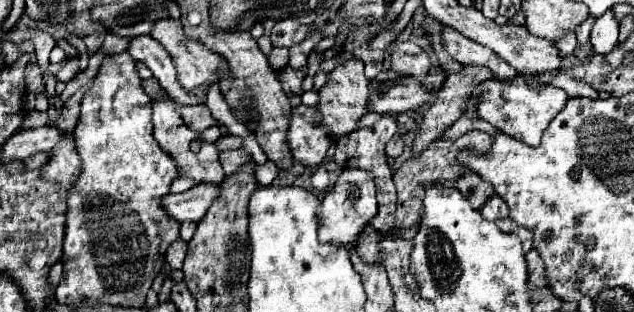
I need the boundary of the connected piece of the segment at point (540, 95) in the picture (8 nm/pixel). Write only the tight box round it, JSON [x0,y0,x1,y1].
[478,74,568,146]

